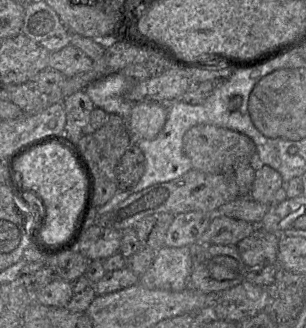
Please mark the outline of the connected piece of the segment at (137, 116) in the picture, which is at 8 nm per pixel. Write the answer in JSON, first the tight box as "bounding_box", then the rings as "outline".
{"bounding_box":[128,101,167,142],"outline":[[[142,101],[134,105],[128,129],[133,142],[154,139],[167,120],[166,105],[156,101]]]}

